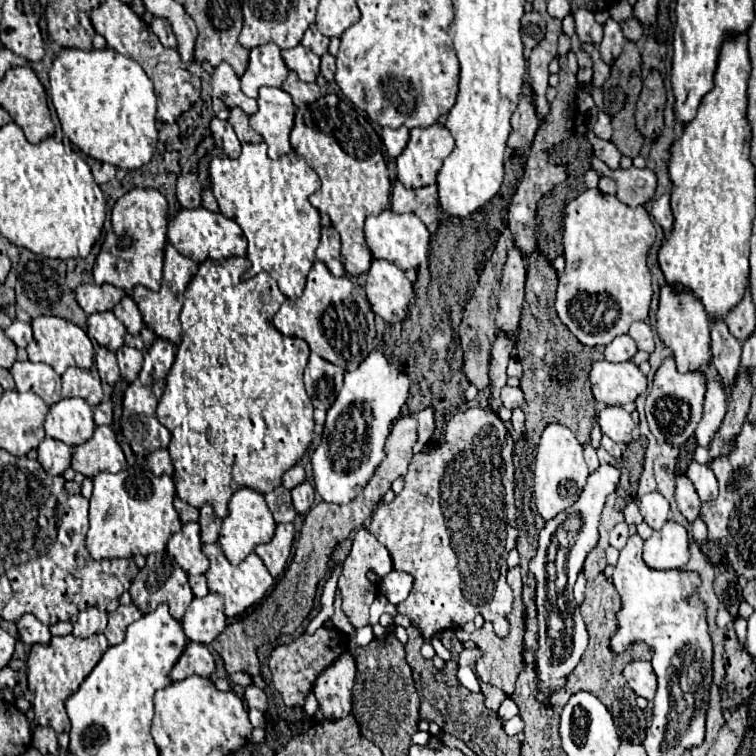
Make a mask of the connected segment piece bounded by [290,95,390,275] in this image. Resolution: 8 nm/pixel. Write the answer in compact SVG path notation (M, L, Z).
M324 95L314 103L302 105L296 111L296 121L290 133L292 149L306 157L306 163L318 173L322 187L310 195L310 203L326 213L332 227L342 237L342 265L348 275L368 273L372 253L364 239L364 219L378 215L388 207L390 179L382 157L382 139L372 129L364 111L358 111L348 99Z

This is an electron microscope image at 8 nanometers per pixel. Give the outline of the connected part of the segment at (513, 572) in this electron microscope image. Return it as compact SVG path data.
M512 567L508 569L508 585L512 587L514 591L514 611L510 613L510 623L512 623L512 631L506 639L500 639L494 635L492 631L492 625L484 625L482 629L476 629L474 633L466 633L464 629L456 629L456 639L460 643L472 639L480 651L482 651L482 657L478 659L476 663L476 675L480 677L480 681L484 683L490 683L490 685L496 685L500 687L506 695L512 695L514 693L514 685L516 685L516 679L518 675L522 673L526 661L524 661L524 603L522 603L522 579L520 579L520 567Z

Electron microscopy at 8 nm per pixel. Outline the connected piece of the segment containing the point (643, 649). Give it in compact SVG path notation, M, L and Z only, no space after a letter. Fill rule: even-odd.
M598 575L594 581L588 581L586 585L586 593L584 593L584 601L580 605L580 613L586 621L588 633L590 633L590 645L586 649L586 655L582 655L582 663L578 663L578 667L574 669L574 675L570 675L570 679L566 681L566 687L562 687L562 691L558 691L558 695L554 695L554 709L562 709L568 699L578 693L578 691L588 691L592 695L596 695L612 713L614 723L618 727L618 735L624 743L642 743L644 735L642 735L642 715L638 715L638 705L636 705L636 693L628 687L626 679L622 677L622 667L628 661L652 659L652 649L644 643L632 643L632 647L622 653L616 655L610 647L610 639L618 629L618 611L622 609L622 601L618 591L606 581L604 575Z

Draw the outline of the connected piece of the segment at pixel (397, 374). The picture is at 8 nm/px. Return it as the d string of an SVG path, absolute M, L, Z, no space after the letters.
M382 351L370 353L356 371L344 375L344 387L328 409L320 447L312 455L314 489L326 503L350 503L374 475L384 457L386 435L408 397L410 381Z

